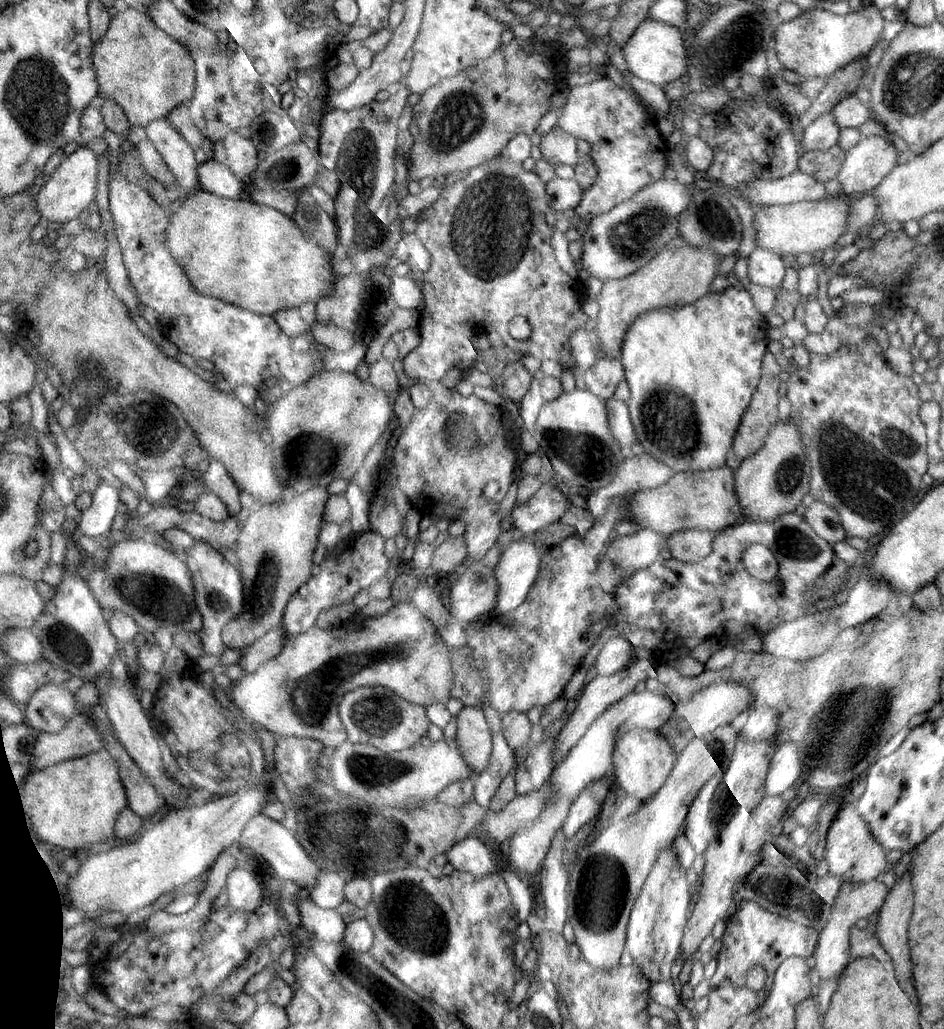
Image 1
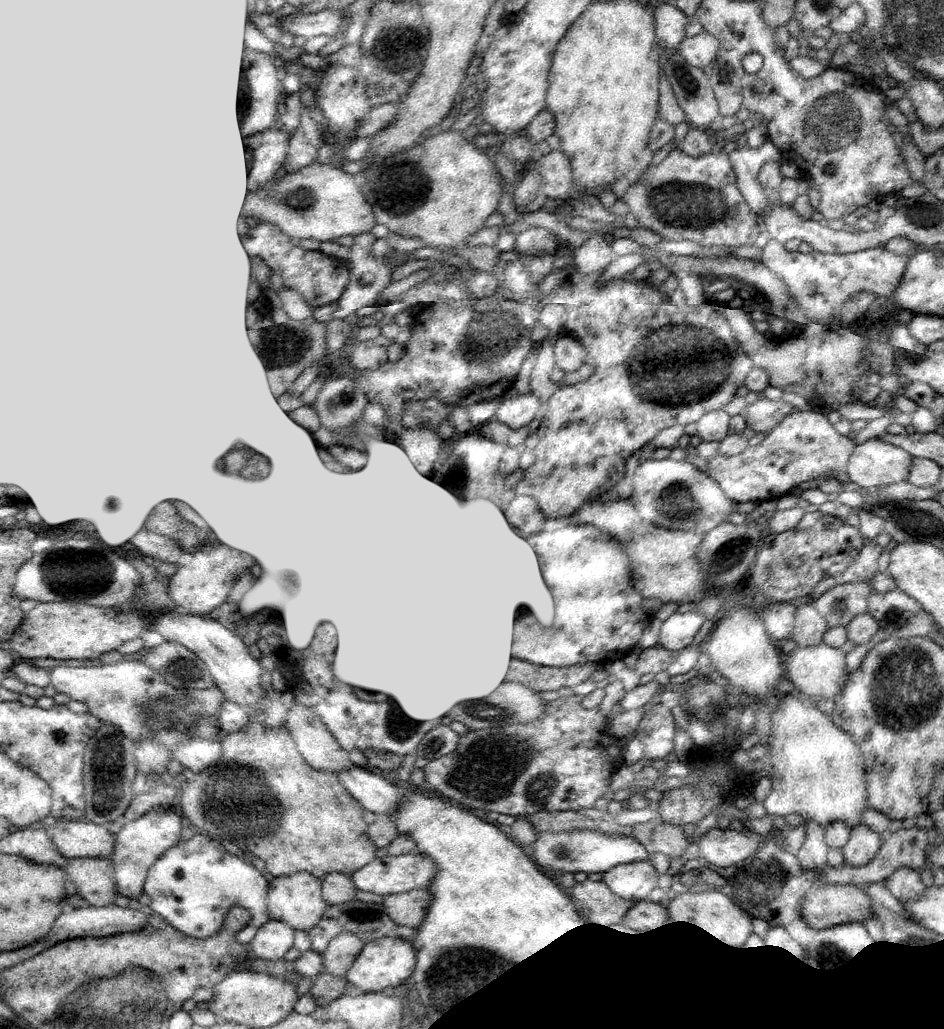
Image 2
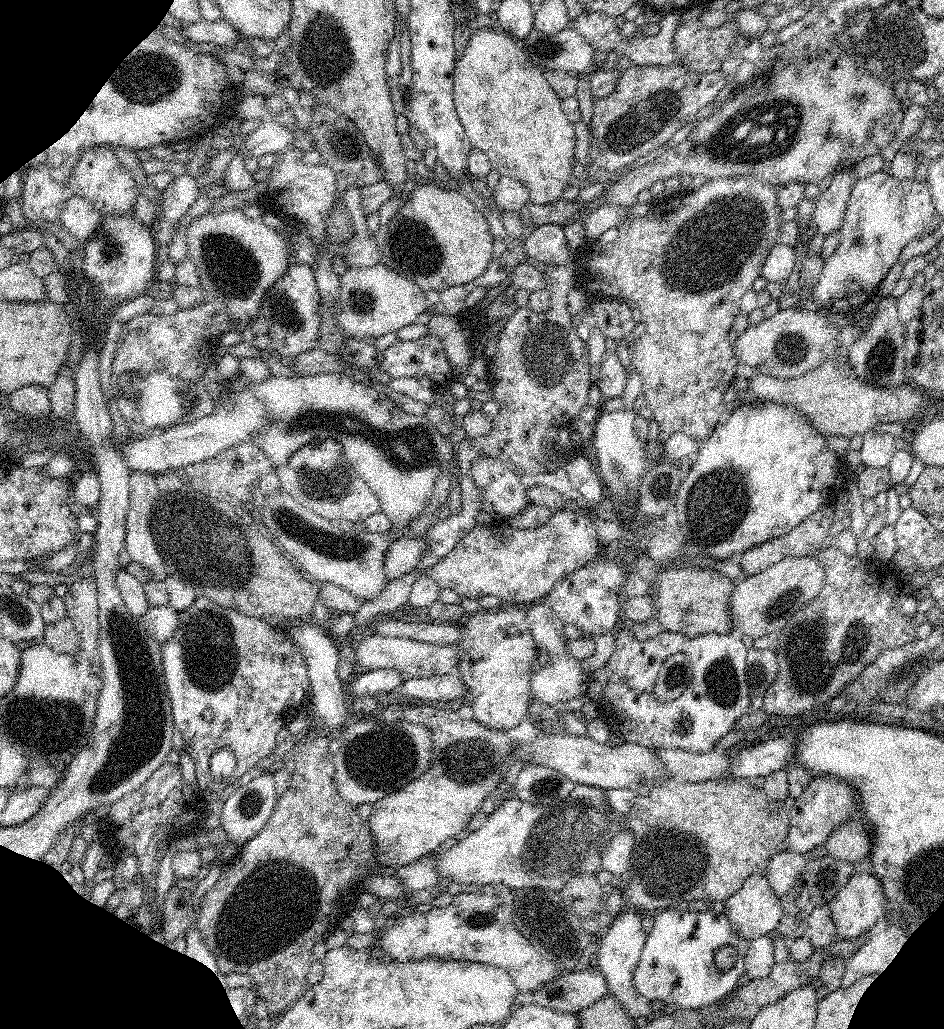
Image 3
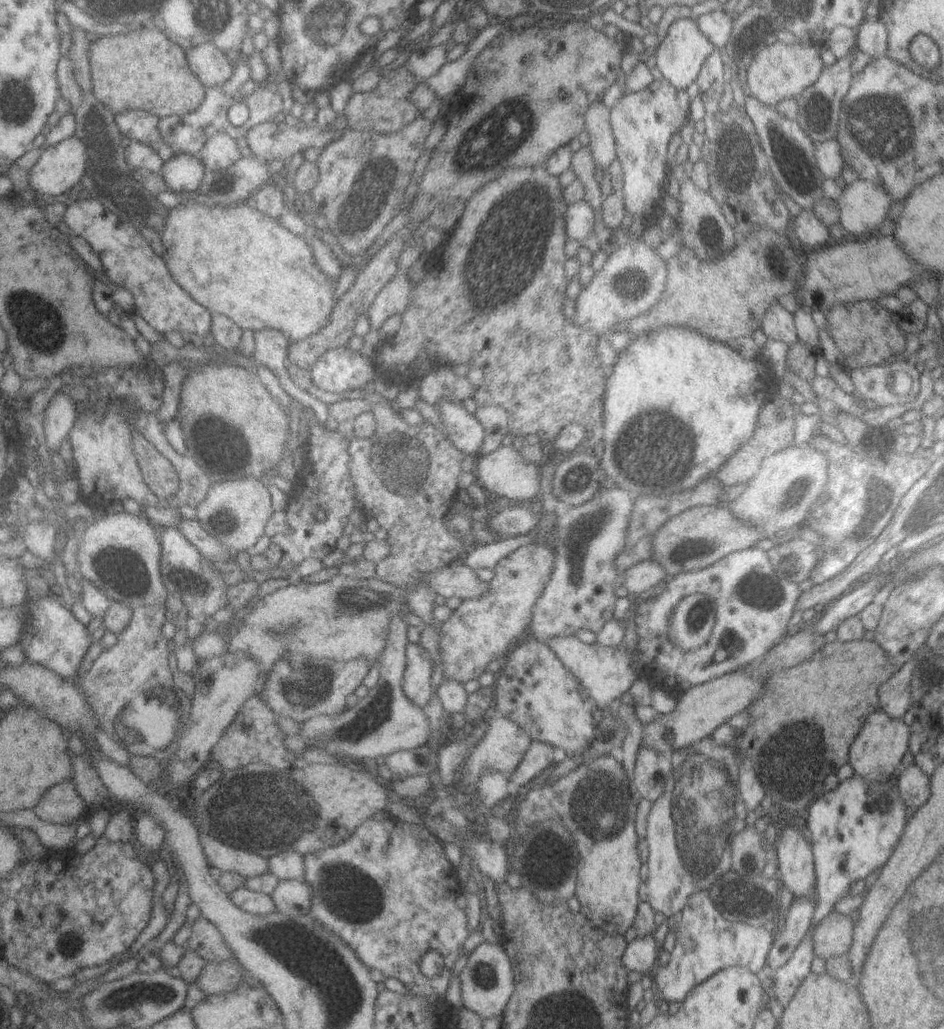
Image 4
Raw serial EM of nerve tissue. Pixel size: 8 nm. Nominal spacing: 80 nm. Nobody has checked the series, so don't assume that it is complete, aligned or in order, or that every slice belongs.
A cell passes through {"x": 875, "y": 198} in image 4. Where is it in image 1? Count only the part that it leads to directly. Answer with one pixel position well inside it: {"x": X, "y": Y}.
{"x": 865, "y": 165}

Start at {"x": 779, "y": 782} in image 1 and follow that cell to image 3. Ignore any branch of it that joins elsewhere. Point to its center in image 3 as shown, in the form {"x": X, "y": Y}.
{"x": 617, "y": 857}

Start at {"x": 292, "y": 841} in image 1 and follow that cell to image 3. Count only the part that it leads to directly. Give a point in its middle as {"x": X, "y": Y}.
{"x": 142, "y": 548}

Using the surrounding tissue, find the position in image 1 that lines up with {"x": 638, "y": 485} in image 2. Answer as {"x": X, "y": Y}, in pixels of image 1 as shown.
{"x": 597, "y": 270}

